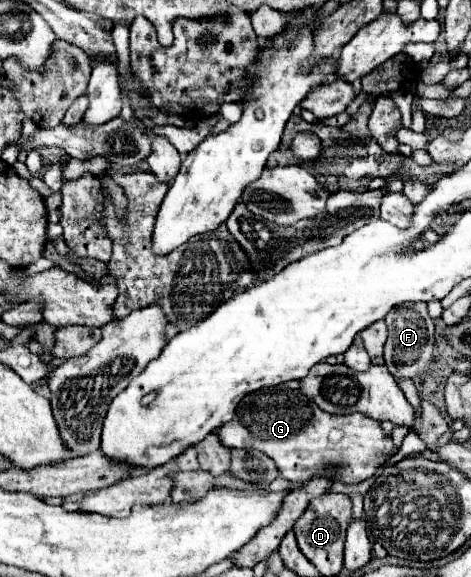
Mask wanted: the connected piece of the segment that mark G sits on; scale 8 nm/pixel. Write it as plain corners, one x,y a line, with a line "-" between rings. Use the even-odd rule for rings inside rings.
286,385
246,395
234,419
218,429
218,437
228,449
258,449
266,453
278,465
280,475
298,485
306,483
318,471
332,473
336,481
362,483
376,473
394,449
392,439
384,435
378,421
360,413
324,413
302,391
292,391

